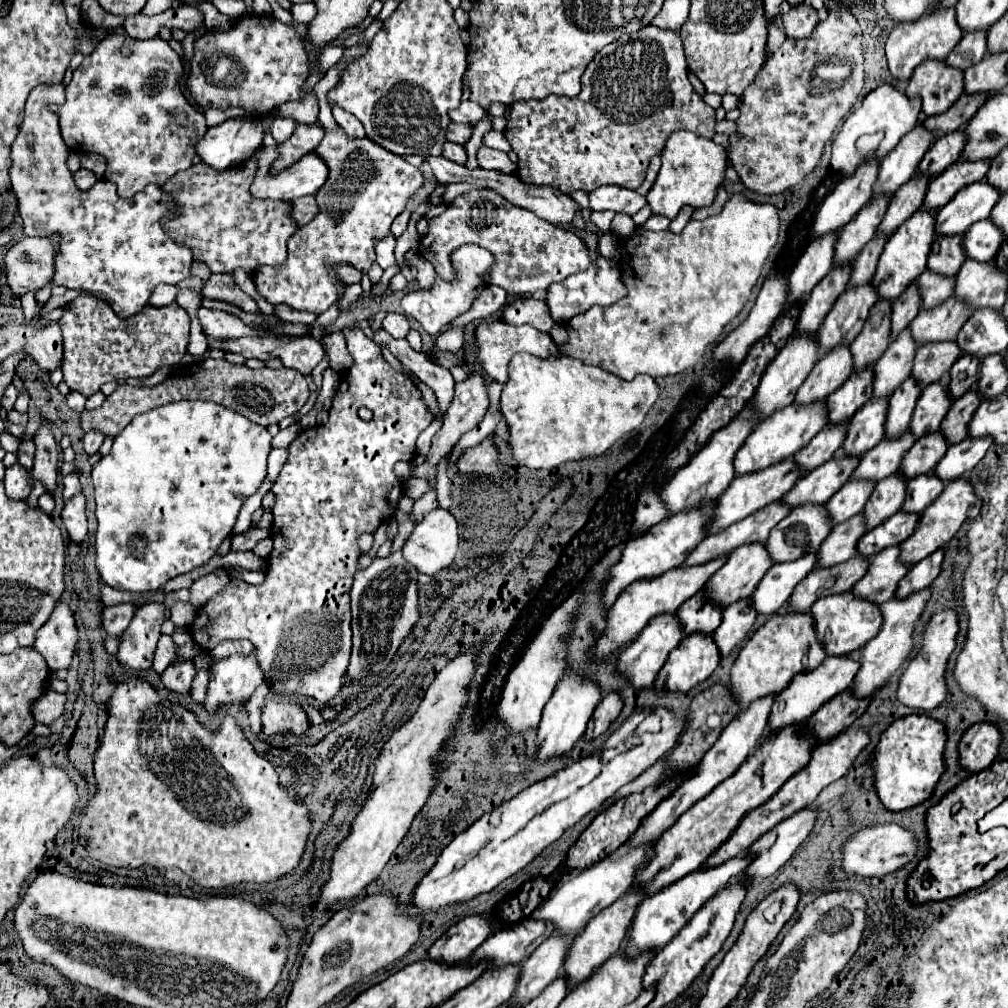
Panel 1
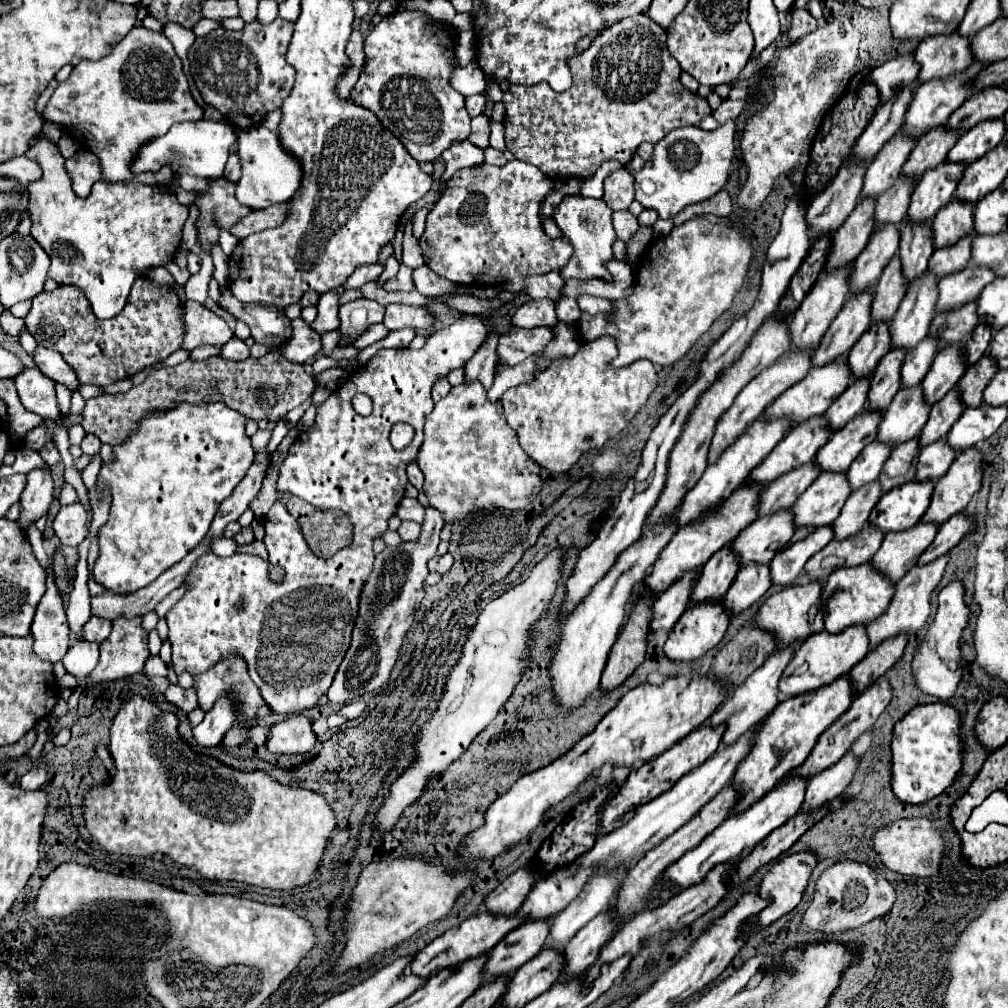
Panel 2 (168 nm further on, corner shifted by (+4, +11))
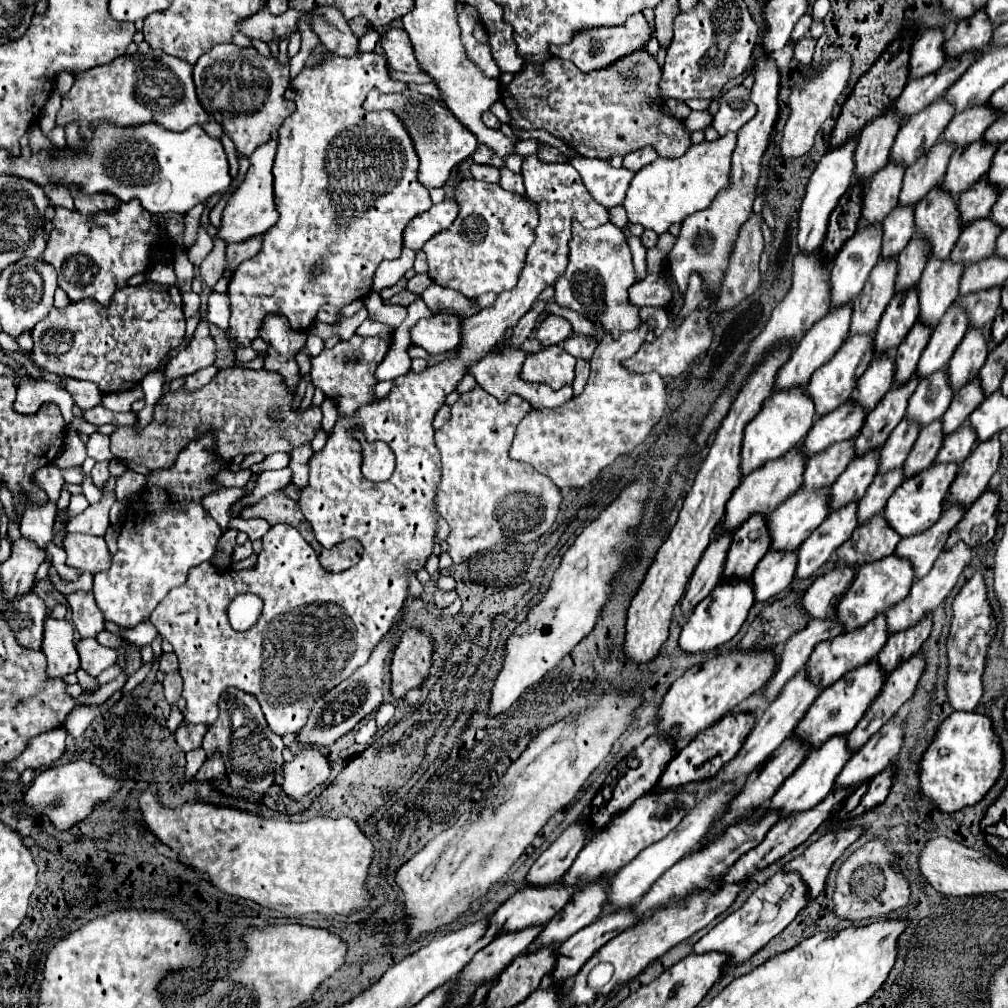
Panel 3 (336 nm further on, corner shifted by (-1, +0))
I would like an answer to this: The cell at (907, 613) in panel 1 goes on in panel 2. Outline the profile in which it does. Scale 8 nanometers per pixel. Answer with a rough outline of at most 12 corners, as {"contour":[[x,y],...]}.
{"contour":[[949,555],[897,581],[887,611],[867,625],[871,649],[915,633],[931,613]]}

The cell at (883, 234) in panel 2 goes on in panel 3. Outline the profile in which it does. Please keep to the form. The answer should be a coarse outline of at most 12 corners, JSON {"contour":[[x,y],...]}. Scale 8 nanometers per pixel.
{"contour":[[914,210],[882,222],[882,258],[896,258],[914,236]]}

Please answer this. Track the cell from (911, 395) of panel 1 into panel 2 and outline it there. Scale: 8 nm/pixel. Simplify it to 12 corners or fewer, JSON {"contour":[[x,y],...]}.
{"contour":[[925,337],[905,357],[901,385],[913,387],[927,375],[939,339]]}

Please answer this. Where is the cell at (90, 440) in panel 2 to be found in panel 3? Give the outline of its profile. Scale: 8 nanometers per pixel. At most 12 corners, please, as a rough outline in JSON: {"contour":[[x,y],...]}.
{"contour":[[96,462],[92,468],[94,484],[98,488],[106,484],[110,478],[108,462]]}

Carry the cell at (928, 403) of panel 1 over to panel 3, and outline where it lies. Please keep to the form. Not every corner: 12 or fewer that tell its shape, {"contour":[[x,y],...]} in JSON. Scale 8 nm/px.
{"contour":[[970,328],[948,362],[954,392],[978,378],[990,350],[984,330]]}

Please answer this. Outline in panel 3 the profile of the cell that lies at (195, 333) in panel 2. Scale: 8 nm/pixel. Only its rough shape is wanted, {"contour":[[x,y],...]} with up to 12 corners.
{"contour":[[200,320],[188,348],[170,360],[166,380],[214,364],[214,338]]}

